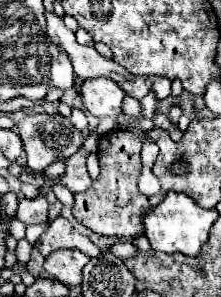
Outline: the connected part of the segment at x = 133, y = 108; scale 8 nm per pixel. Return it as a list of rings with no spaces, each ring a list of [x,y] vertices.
[[[125,96],[123,98],[123,106],[121,106],[121,112],[129,118],[139,118],[141,114],[141,106],[139,106],[139,100],[131,98],[131,96]]]

